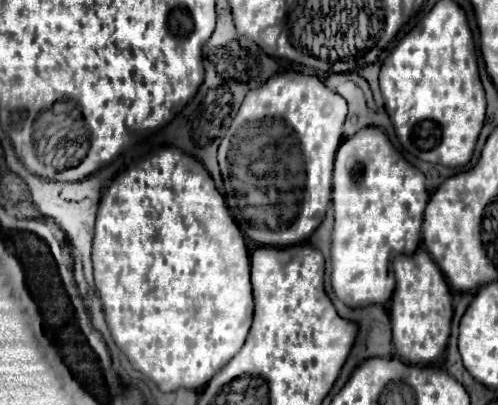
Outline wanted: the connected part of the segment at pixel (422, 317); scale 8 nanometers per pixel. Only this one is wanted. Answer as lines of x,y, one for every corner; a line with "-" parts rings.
426,251
414,255
396,255
392,261
396,275
396,289
390,301
392,341
398,355
412,365
428,365
446,349
452,323
452,295
450,287

